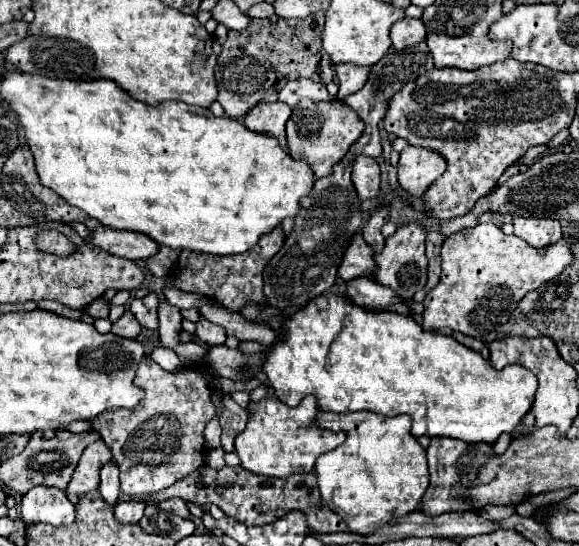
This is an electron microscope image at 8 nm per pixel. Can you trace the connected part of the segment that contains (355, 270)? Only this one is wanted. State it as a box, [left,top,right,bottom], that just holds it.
[337,234,373,280]

